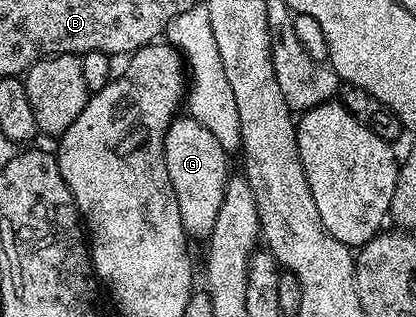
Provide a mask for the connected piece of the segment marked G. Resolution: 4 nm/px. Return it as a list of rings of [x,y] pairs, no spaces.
[[[177,117],[168,126],[164,135],[164,160],[178,201],[178,213],[182,213],[184,231],[193,240],[207,240],[214,221],[218,221],[218,209],[222,209],[222,197],[230,178],[228,159],[229,152],[218,145],[218,137],[198,120]]]

